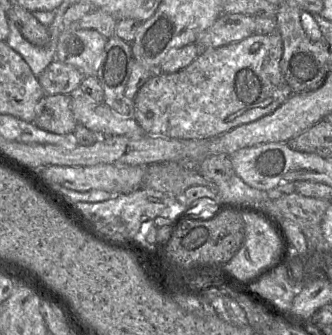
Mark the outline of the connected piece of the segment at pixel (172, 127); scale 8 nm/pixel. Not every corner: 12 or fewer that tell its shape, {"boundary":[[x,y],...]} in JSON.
{"boundary":[[278,31],[202,49],[133,100],[146,135],[214,138],[292,94]]}

